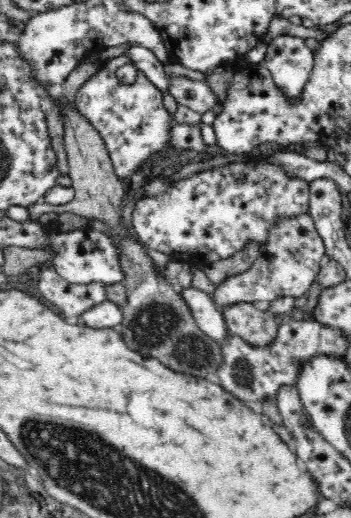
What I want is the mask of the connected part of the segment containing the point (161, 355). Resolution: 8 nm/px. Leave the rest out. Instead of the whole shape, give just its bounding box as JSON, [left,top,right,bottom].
[28,96,222,384]

